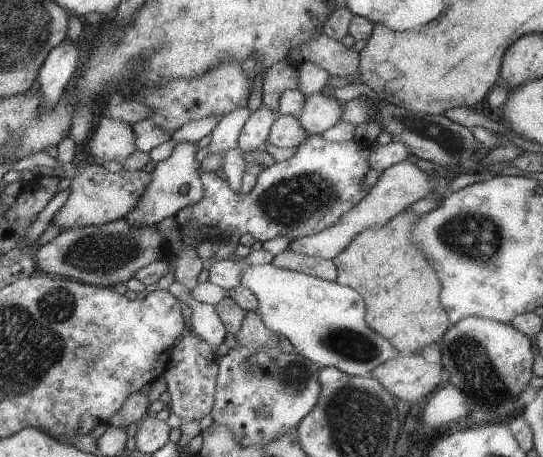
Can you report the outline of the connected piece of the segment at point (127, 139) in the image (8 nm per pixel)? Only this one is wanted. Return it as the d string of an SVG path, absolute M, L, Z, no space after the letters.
M102 117L86 140L86 147L96 159L122 163L132 151L136 151L133 128L120 120Z

